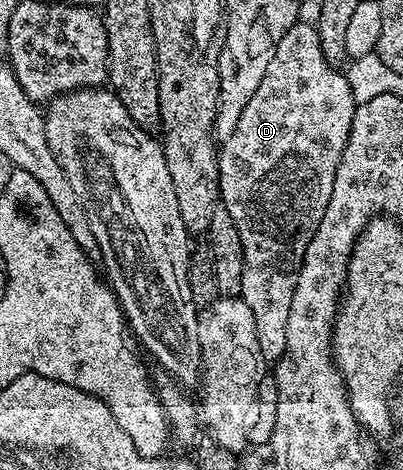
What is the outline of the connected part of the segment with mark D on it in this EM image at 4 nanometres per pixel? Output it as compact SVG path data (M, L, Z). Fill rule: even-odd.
M298 20L296 25L279 39L279 47L275 47L275 55L267 66L255 95L244 109L239 118L235 131L220 146L217 155L219 167L219 187L221 188L220 204L227 211L231 211L231 219L235 219L235 227L239 227L239 239L243 239L243 283L241 284L241 298L251 307L251 316L255 319L255 335L259 338L259 351L266 363L276 363L287 347L287 318L291 315L291 295L295 295L295 283L299 279L299 271L303 267L303 255L307 255L307 245L311 243L311 235L319 227L319 219L323 219L323 211L327 211L327 203L331 199L331 187L335 187L335 171L339 167L339 159L343 159L343 151L347 147L347 139L351 135L351 121L355 119L357 110L355 96L351 93L346 74L340 68L327 63L323 55L323 47L319 47L319 35L316 24Z

